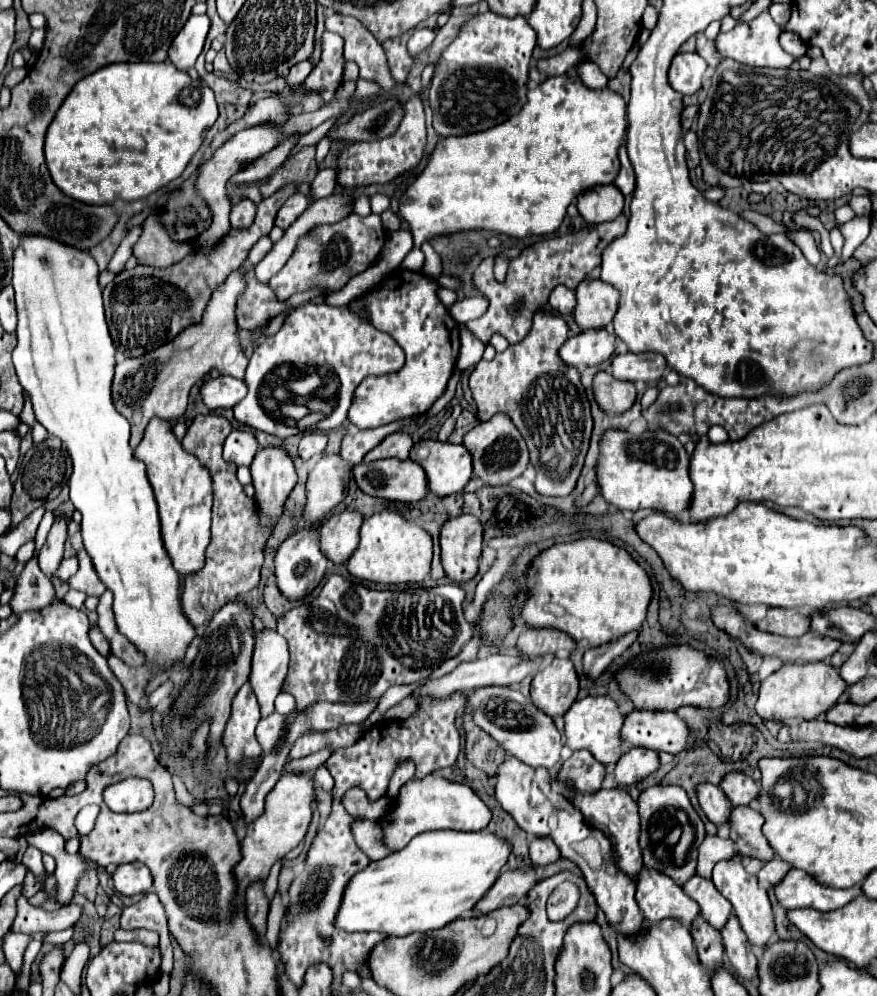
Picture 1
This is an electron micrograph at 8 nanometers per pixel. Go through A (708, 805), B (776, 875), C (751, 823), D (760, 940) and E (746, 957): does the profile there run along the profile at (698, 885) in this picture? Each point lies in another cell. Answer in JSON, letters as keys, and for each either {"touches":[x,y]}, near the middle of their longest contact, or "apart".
{"A":"apart","B":"apart","C":"apart","D":{"touches":[722,894]},"E":{"touches":[725,922]}}

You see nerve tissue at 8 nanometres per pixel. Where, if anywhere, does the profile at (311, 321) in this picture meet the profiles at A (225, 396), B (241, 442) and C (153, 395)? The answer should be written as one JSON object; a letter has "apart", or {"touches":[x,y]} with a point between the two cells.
{"A":{"touches":[243,396]},"B":{"touches":[251,430]},"C":{"touches":[246,369]}}

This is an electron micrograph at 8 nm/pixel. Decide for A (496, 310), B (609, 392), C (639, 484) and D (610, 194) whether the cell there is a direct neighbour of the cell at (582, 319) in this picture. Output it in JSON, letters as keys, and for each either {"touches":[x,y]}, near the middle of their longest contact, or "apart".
{"A":{"touches":[580,282]},"B":"apart","C":"apart","D":"apart"}

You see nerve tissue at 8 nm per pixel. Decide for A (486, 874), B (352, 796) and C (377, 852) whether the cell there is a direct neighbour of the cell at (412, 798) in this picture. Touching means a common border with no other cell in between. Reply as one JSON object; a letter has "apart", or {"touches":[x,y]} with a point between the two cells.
{"A":{"touches":[435,830]},"B":{"touches":[385,811]},"C":{"touches":[380,838]}}

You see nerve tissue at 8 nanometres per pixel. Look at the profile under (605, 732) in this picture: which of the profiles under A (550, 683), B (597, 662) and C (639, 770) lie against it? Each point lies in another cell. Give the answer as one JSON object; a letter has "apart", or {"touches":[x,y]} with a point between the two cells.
{"A":{"touches":[570,707]},"B":"apart","C":{"touches":[621,754]}}

